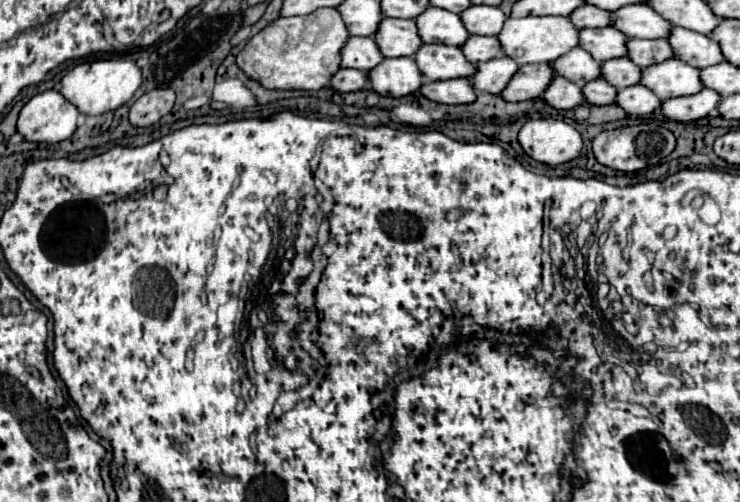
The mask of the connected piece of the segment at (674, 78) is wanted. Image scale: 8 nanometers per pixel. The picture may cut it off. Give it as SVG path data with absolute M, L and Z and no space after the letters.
M681 59L663 61L663 65L651 65L643 69L643 85L663 101L695 95L705 89L699 69L687 65Z

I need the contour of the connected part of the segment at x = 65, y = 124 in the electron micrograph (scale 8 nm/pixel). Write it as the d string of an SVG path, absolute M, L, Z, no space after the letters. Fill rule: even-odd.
M59 91L35 95L19 113L17 131L35 143L59 143L69 139L81 119L81 111Z

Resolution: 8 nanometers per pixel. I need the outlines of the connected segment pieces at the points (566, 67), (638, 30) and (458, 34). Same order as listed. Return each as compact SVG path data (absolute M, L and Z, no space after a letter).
M583 47L571 49L571 53L565 53L563 57L559 57L559 61L551 65L555 65L557 75L567 77L569 81L575 81L581 87L601 77L601 63L595 61Z
M627 5L615 11L615 27L633 39L655 39L669 37L673 23L649 5Z
M431 7L423 17L415 19L419 25L419 35L423 43L443 43L443 45L463 45L471 35L463 25L461 15Z

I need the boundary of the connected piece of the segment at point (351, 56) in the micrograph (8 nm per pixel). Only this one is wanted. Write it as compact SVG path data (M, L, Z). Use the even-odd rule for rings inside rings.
M351 37L351 41L343 47L343 67L371 71L383 59L385 57L373 37Z

